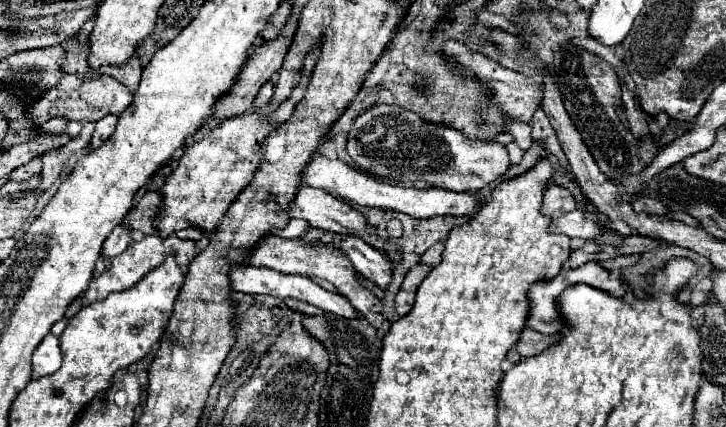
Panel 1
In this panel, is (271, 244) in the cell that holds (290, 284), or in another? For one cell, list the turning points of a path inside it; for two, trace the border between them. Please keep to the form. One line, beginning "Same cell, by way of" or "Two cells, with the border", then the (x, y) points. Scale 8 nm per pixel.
Two cells, with the border (248, 263), (254, 267), (269, 267), (274, 269), (274, 271), (288, 275), (310, 277)

